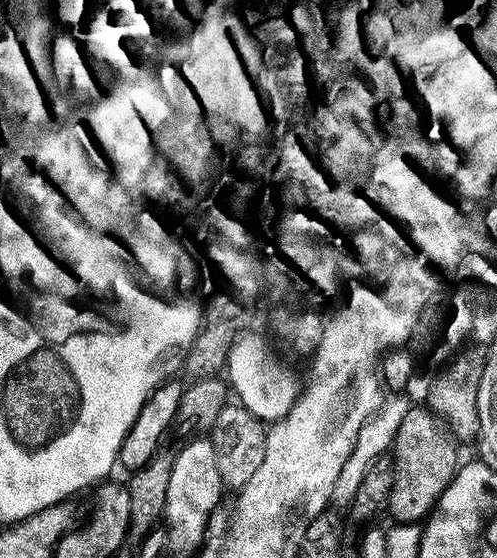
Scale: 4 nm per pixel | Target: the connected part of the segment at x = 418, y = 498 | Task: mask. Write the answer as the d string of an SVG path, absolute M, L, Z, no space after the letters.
M425 409L423 413L409 412L403 417L390 449L394 466L394 484L390 488L386 510L387 513L393 514L393 519L397 523L417 523L435 510L436 502L458 469L458 442L452 429L432 410Z

